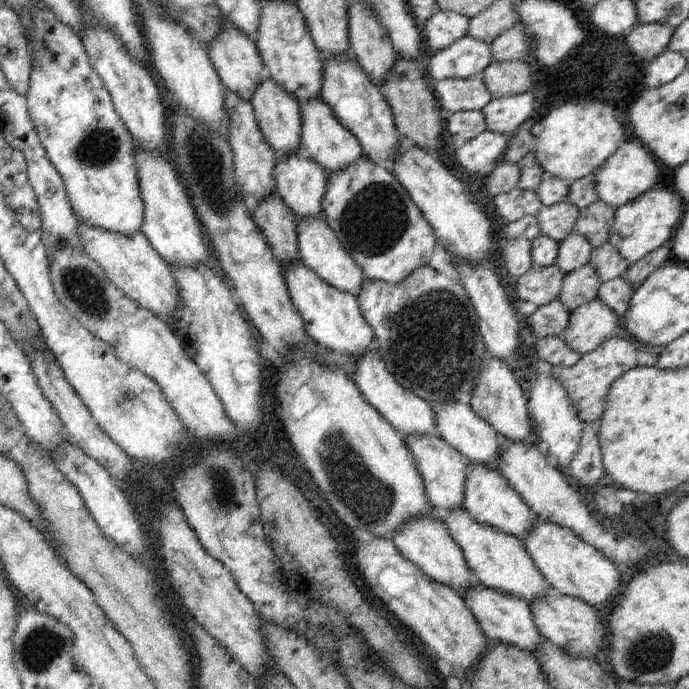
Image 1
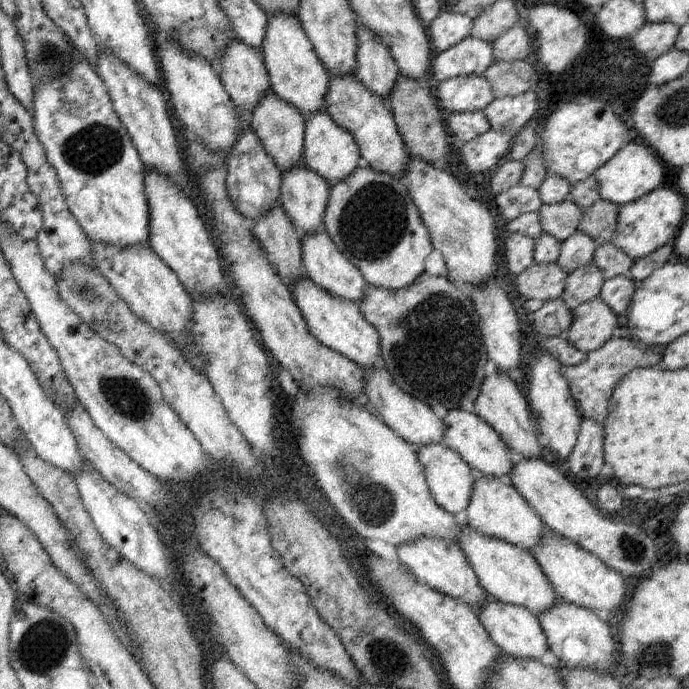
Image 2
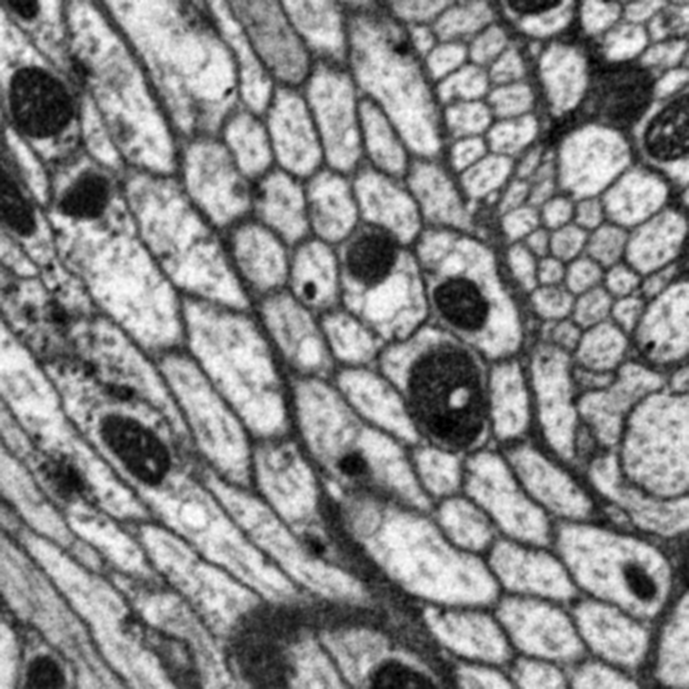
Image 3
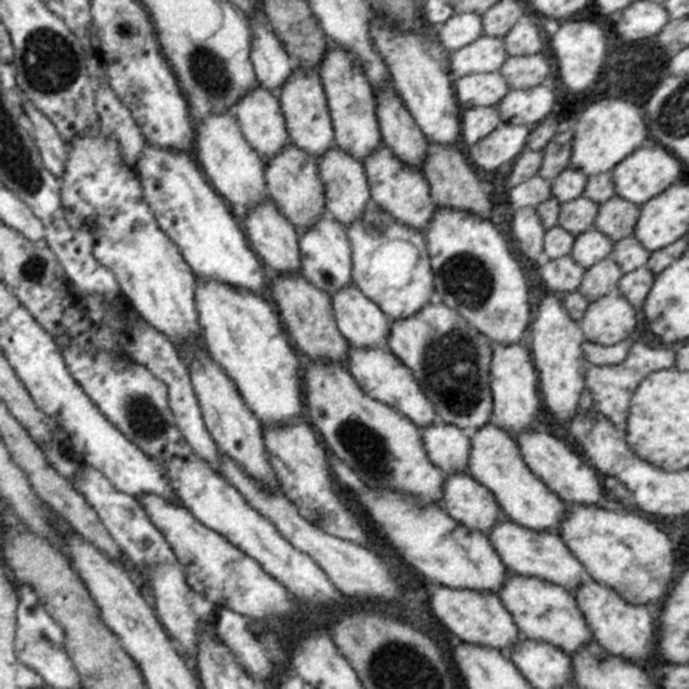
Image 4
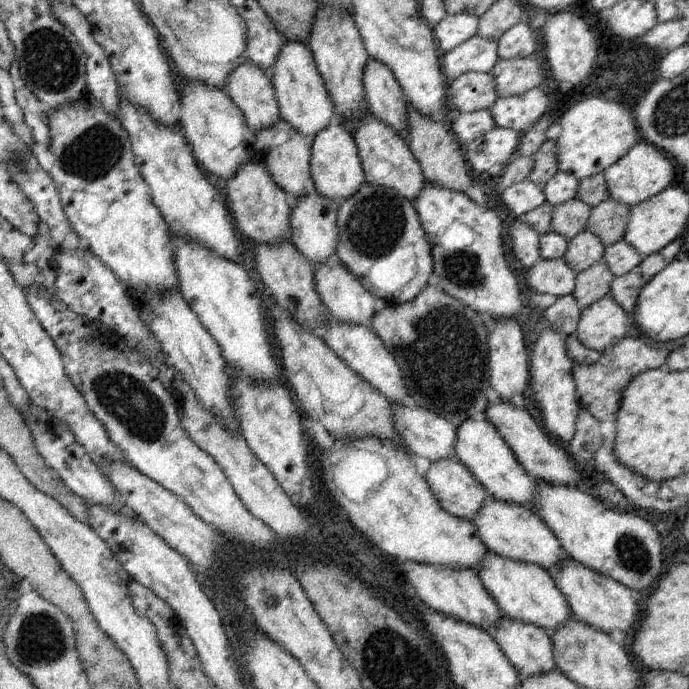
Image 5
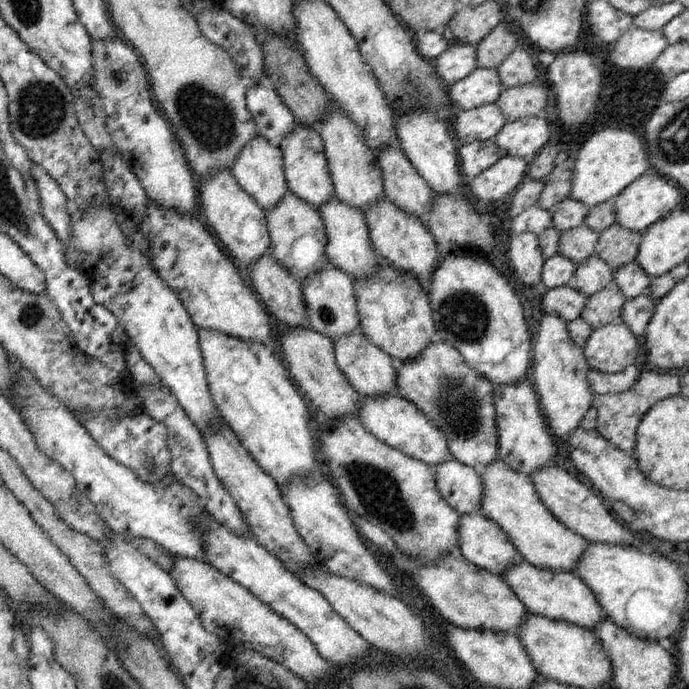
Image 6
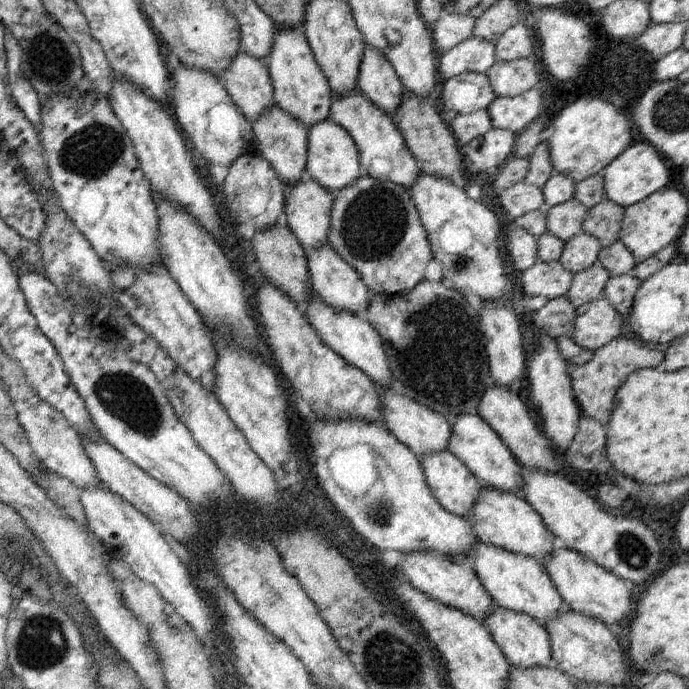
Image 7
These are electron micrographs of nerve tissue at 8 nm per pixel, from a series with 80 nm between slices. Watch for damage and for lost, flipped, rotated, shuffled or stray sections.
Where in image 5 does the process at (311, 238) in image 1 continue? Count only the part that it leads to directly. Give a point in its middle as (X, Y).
(344, 296)

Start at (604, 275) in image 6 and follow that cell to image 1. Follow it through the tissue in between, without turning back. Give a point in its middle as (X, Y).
(575, 251)

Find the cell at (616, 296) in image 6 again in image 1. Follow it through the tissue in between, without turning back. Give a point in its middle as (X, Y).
(582, 285)

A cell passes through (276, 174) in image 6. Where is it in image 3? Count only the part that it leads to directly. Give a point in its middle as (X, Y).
(246, 137)

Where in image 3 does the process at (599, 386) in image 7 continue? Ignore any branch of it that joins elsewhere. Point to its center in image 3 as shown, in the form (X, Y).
(605, 411)

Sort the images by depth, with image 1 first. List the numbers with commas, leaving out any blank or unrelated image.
1, 2, 7, 5, 3, 4, 6

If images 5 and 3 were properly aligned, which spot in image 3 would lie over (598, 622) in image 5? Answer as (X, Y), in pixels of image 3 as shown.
(604, 647)

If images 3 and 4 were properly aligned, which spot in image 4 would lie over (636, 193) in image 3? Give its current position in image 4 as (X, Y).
(644, 170)

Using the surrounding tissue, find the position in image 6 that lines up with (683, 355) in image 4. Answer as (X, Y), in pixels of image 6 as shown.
(684, 381)

